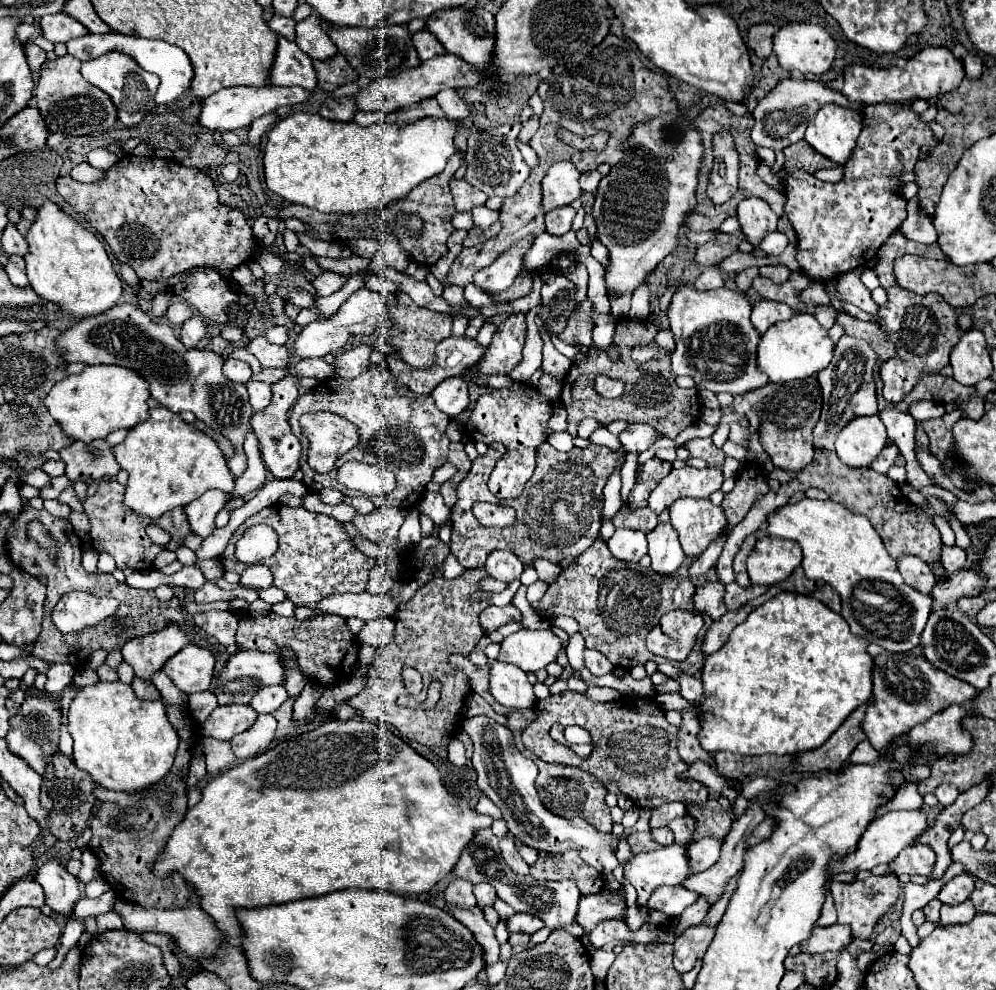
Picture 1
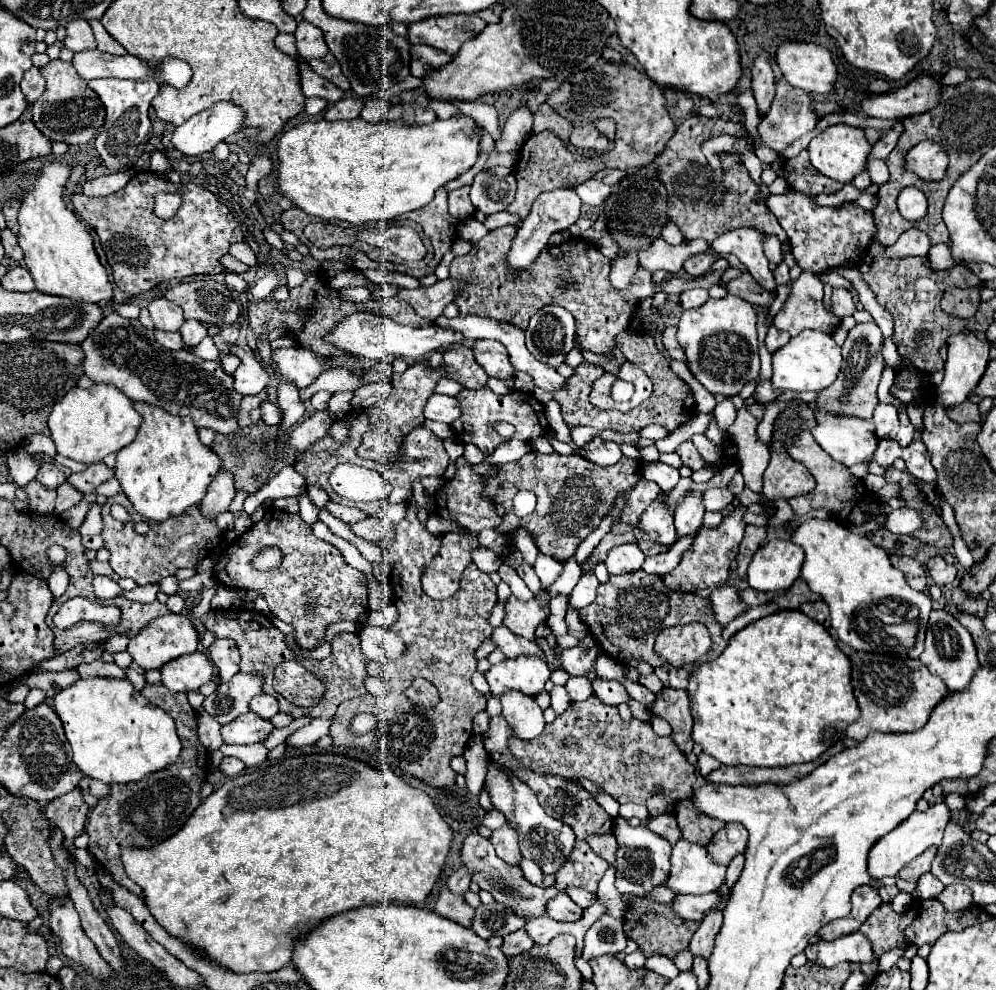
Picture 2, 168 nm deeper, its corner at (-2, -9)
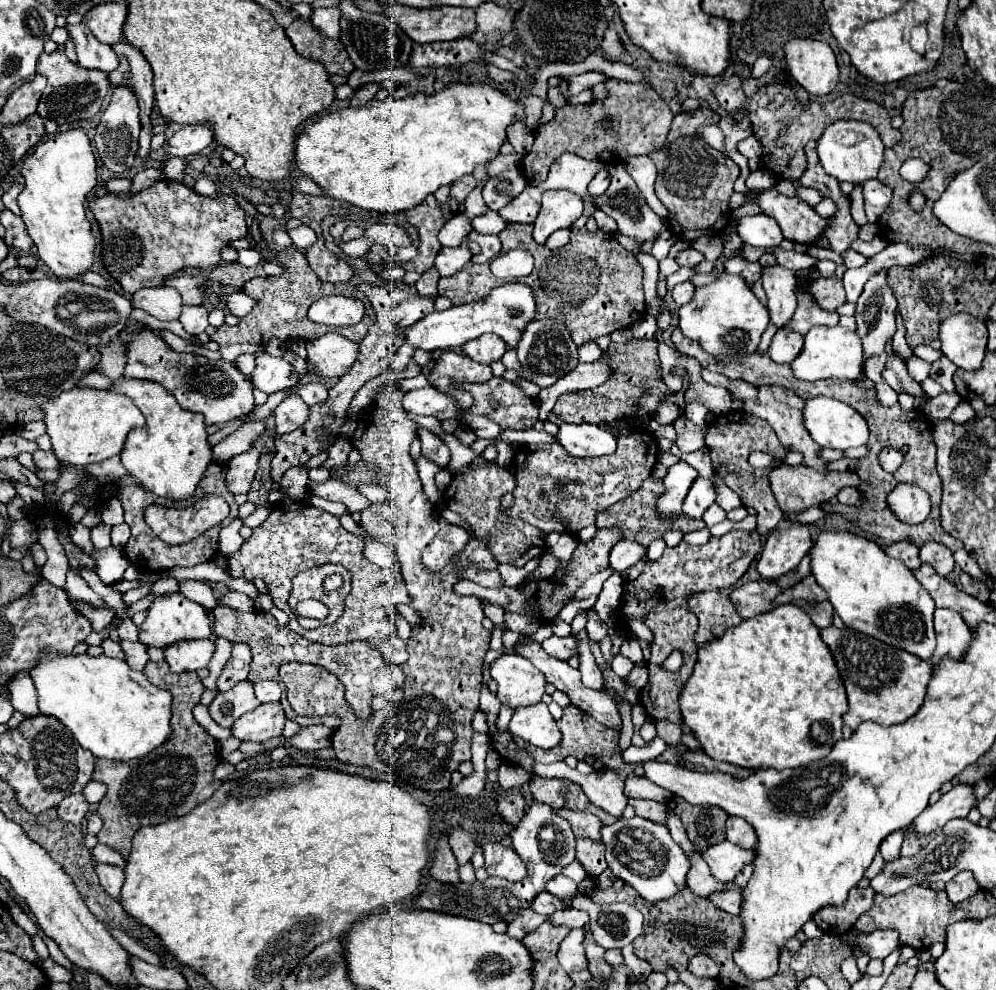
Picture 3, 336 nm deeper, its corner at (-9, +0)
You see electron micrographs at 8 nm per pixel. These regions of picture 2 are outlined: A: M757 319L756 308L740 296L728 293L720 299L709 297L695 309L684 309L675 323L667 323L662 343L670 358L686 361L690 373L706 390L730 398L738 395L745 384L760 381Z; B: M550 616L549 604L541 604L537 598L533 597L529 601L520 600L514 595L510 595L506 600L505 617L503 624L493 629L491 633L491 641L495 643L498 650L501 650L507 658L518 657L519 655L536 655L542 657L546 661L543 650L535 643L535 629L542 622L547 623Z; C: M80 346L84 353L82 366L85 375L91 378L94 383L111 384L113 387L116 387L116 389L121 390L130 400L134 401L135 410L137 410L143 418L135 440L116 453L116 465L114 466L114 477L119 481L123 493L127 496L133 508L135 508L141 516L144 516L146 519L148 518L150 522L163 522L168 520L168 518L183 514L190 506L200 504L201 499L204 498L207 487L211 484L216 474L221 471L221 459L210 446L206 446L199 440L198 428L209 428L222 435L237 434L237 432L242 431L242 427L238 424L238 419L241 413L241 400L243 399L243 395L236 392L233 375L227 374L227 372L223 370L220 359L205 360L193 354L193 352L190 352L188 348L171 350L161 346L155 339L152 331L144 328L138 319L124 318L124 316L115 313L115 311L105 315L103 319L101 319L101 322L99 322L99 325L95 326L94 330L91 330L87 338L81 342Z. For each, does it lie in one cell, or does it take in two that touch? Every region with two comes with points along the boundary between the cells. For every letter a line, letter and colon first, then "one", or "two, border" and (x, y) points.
A: two, border (675, 323), (675, 338), (683, 350), (686, 360)
B: two, border (503, 625), (512, 632), (533, 641)
C: two, border (134, 403), (151, 403), (173, 415), (189, 416), (197, 429)

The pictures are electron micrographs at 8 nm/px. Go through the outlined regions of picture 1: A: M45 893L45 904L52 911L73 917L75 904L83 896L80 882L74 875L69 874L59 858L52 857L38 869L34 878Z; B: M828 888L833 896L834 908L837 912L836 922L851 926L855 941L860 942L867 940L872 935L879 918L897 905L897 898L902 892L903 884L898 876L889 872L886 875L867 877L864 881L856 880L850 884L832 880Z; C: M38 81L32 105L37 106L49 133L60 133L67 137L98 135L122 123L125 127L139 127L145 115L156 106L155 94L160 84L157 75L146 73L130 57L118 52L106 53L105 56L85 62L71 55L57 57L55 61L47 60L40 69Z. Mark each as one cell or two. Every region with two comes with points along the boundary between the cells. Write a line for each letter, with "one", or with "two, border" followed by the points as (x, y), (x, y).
A: one
B: one
C: two, border (82, 62), (80, 73), (108, 96), (116, 110), (117, 124)

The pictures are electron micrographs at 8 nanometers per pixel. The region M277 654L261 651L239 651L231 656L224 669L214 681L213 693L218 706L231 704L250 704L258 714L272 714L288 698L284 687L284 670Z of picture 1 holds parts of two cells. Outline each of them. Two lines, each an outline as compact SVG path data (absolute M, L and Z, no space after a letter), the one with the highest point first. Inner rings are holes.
M239 651L231 656L224 669L214 681L213 693L217 697L218 706L231 704L251 704L255 692L263 687L284 683L284 670L277 654L261 651Z
M283 684L263 687L255 692L250 707L258 714L272 714L288 698Z

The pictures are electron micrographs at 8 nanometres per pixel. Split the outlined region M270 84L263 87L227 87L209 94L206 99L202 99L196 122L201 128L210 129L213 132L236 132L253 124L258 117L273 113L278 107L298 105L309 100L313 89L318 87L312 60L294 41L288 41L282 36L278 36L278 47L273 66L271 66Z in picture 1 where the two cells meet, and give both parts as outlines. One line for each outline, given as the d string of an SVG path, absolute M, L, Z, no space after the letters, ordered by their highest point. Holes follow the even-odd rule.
M278 36L278 47L271 66L270 84L298 86L311 92L318 87L317 75L309 55L294 41L288 41L282 36Z
M270 85L263 87L235 86L222 88L216 93L209 94L206 99L202 99L201 110L196 122L201 128L210 129L213 132L236 132L237 130L245 129L249 124L253 124L258 117L273 113L278 107L301 104L309 100L311 95L311 91L298 86Z

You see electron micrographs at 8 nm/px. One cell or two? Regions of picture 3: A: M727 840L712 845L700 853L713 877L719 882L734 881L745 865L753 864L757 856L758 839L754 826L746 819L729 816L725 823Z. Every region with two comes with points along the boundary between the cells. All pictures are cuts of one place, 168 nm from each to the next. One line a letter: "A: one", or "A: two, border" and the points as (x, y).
A: two, border (727, 840), (744, 848), (754, 849)

